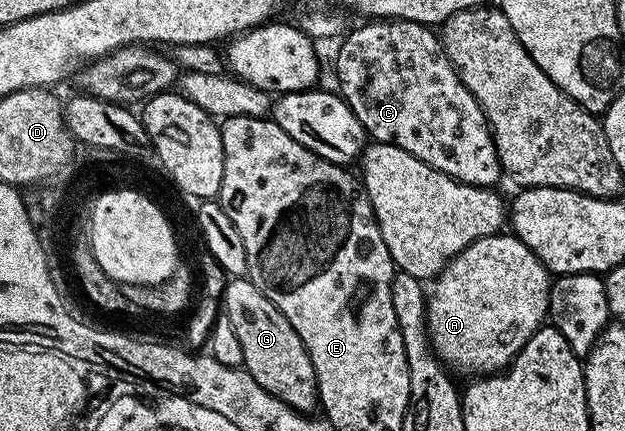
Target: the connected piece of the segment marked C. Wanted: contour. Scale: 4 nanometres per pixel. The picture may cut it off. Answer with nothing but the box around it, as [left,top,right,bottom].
[334,18,504,189]

